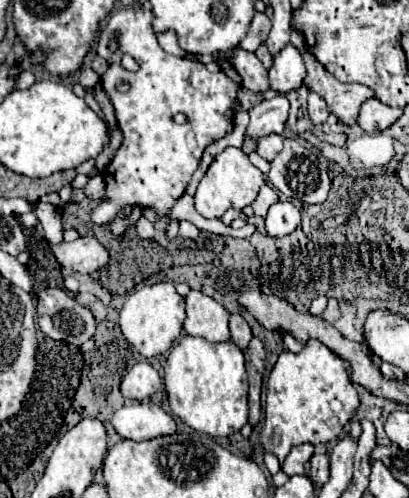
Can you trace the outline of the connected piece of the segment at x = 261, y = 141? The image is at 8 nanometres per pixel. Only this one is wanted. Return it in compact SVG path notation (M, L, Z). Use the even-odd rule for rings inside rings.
M268 134L268 136L262 136L262 138L256 138L258 146L256 146L256 152L266 158L266 160L272 160L280 148L282 148L282 136L280 134Z

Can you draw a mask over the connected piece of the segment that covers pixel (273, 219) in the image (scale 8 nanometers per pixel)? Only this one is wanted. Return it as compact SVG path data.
M278 200L266 214L266 232L270 236L286 236L300 224L300 210L288 200Z

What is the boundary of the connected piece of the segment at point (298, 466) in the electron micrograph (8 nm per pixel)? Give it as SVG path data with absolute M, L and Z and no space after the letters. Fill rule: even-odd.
M312 444L294 446L294 448L290 450L290 454L286 456L284 464L282 464L282 472L286 472L288 476L304 474L304 466L306 466L306 462L310 460L312 452L314 452L314 446L312 446Z

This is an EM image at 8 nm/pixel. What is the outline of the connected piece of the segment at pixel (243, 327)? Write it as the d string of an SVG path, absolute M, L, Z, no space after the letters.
M232 314L232 316L230 316L230 332L232 332L232 342L234 342L240 350L246 350L248 342L252 340L252 332L250 332L248 322L246 322L240 314Z

